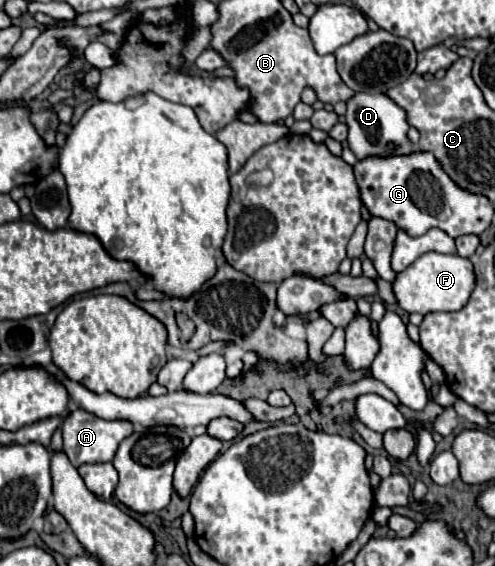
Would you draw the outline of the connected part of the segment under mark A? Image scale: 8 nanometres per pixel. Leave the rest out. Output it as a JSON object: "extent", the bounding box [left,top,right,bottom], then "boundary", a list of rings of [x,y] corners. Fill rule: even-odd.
{"extent":[62,409,134,467],"boundary":[[[74,409],[66,415],[64,423],[62,423],[62,437],[64,437],[64,453],[68,455],[68,459],[72,461],[74,467],[80,467],[82,463],[104,463],[104,461],[112,461],[112,457],[116,455],[118,445],[130,437],[134,431],[134,425],[126,419],[114,419],[114,421],[106,421],[100,419],[84,409]]]}

